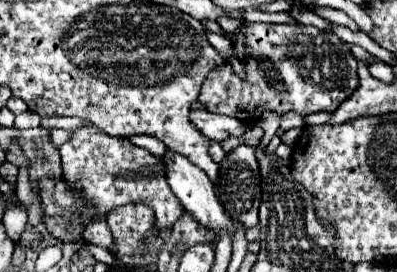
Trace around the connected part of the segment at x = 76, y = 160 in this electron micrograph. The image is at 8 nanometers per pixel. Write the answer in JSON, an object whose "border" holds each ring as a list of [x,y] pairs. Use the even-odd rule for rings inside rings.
{"border":[[[86,123],[72,131],[70,141],[58,147],[62,159],[62,177],[64,181],[74,187],[80,185],[80,195],[86,203],[96,211],[92,219],[84,225],[84,241],[88,245],[96,245],[108,249],[110,253],[118,253],[116,241],[106,225],[106,213],[116,209],[116,205],[126,203],[144,203],[154,211],[154,231],[170,229],[184,213],[182,203],[170,191],[166,181],[166,163],[162,157],[152,155],[150,151],[136,147],[130,139],[124,137],[110,137],[98,131],[94,125]]]}

